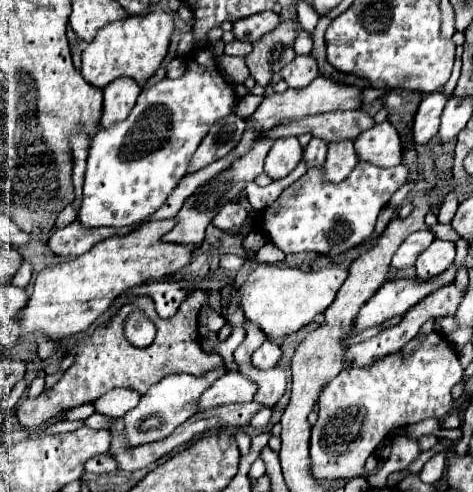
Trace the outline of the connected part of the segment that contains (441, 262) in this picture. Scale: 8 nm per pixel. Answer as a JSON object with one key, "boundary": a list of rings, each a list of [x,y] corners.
{"boundary":[[[434,239],[432,245],[416,261],[416,277],[420,281],[438,277],[448,269],[448,265],[454,263],[454,253],[456,253],[456,245],[452,241]]]}

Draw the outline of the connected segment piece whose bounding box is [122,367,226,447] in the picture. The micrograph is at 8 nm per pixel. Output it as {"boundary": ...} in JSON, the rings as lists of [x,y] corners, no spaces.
{"boundary":[[[226,367],[214,369],[212,373],[206,373],[204,377],[194,377],[194,375],[186,375],[186,373],[168,375],[158,385],[150,387],[150,391],[146,395],[142,395],[140,403],[122,417],[124,437],[128,441],[128,447],[144,445],[144,443],[152,443],[152,441],[160,441],[160,439],[168,437],[178,425],[182,425],[188,417],[192,417],[196,413],[196,403],[198,403],[198,397],[202,395],[202,391],[208,389],[224,373],[226,373]]]}

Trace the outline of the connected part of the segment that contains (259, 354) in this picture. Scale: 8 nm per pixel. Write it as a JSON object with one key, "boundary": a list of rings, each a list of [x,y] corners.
{"boundary":[[[266,339],[266,341],[252,353],[252,365],[254,365],[256,369],[270,369],[270,367],[274,367],[274,365],[278,363],[280,355],[282,355],[280,347],[278,347],[274,341],[268,341],[268,339]]]}

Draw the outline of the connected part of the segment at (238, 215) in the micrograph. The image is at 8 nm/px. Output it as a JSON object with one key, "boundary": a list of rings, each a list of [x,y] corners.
{"boundary":[[[226,203],[212,223],[228,233],[234,233],[244,225],[244,221],[246,221],[246,209],[242,209],[238,203]]]}

